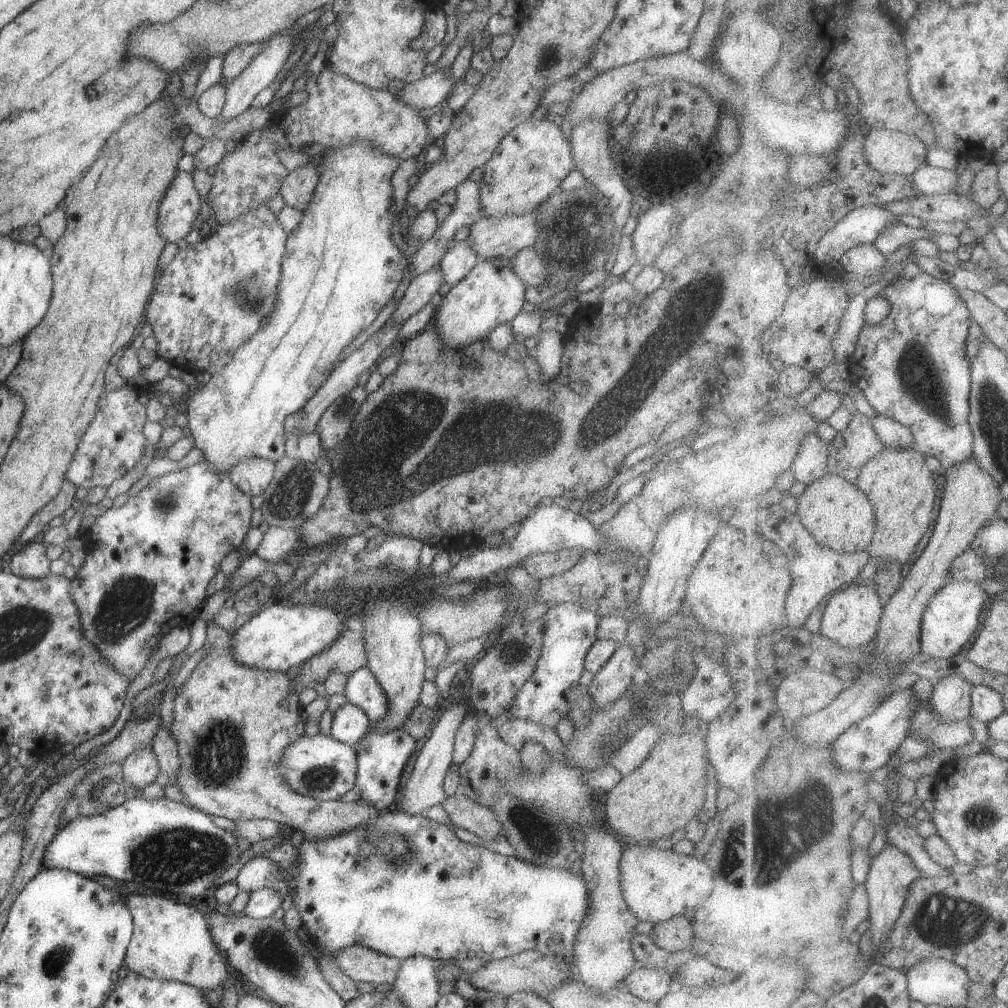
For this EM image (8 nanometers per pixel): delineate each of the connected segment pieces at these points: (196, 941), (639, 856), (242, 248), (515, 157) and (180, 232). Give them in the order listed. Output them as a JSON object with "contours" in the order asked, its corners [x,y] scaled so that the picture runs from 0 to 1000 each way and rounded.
{"contours":[[[[128,887],[124,892],[126,893],[127,902],[132,908],[133,924],[122,956],[130,964],[145,971],[176,973],[201,983],[215,983],[220,980],[221,975],[231,968],[231,965],[226,962],[223,948],[212,938],[206,917],[198,905],[185,899],[185,897],[178,897],[173,893],[157,889]]],[[[649,836],[619,837],[615,851],[615,879],[617,889],[626,907],[633,914],[661,915],[669,909],[680,909],[689,904],[692,897],[704,885],[706,869],[704,861],[696,857],[696,852],[679,848],[668,843],[652,841]]],[[[261,203],[249,207],[235,220],[216,226],[195,243],[178,248],[175,256],[161,268],[142,314],[157,338],[156,352],[175,369],[212,372],[228,361],[239,342],[260,326],[272,309],[279,280],[279,263],[286,254],[284,238],[283,227],[267,204]]],[[[542,115],[538,116],[538,119],[528,116],[504,131],[498,141],[494,143],[490,154],[478,167],[479,177],[475,181],[475,204],[479,215],[520,214],[520,212],[526,212],[530,206],[535,206],[555,188],[558,180],[570,168],[565,138],[559,133],[554,118],[546,118]]],[[[177,171],[157,206],[156,228],[167,241],[185,237],[190,229],[191,220],[203,207],[190,173]]]]}

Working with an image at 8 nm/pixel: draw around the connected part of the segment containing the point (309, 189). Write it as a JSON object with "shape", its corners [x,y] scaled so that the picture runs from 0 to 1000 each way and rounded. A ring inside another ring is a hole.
{"shape":[[[308,163],[287,171],[278,188],[286,205],[300,210],[306,206],[316,182],[314,166],[315,163]]]}

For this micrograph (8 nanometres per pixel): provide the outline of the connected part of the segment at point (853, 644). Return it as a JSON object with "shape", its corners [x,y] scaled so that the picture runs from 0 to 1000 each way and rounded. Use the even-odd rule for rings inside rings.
{"shape":[[[847,578],[841,584],[835,584],[822,594],[819,610],[816,614],[815,629],[830,636],[838,643],[852,644],[853,641],[866,642],[873,629],[875,615],[878,611],[879,599],[868,578]]]}

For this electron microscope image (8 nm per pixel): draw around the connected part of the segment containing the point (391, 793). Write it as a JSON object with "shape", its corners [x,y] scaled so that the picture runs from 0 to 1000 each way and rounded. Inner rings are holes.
{"shape":[[[399,722],[382,726],[365,726],[353,741],[353,783],[358,785],[357,793],[377,806],[389,802],[397,782],[398,771],[401,770],[402,760],[413,744],[413,735]]]}

